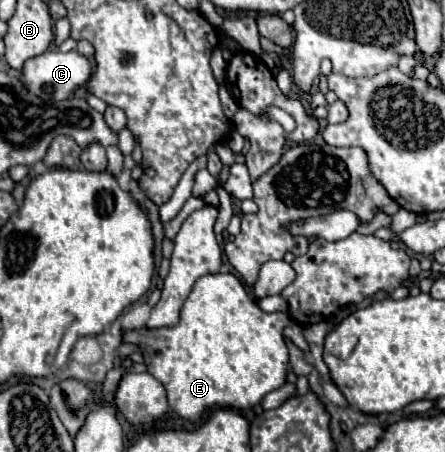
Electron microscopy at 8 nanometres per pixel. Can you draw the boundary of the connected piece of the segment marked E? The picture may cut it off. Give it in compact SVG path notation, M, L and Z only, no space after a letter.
M208 274L200 278L190 292L184 308L180 312L180 322L172 328L158 330L136 330L126 336L126 340L136 342L146 358L148 372L162 382L168 392L170 408L190 420L198 422L204 412L216 408L248 410L262 402L262 398L286 384L288 370L288 348L282 336L282 330L290 324L288 312L262 312L258 304L246 294L244 286L234 274Z

